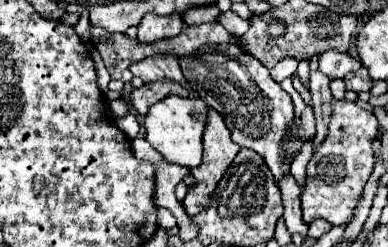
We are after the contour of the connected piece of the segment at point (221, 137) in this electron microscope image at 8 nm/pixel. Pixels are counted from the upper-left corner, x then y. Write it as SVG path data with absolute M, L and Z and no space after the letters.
M211 109L207 119L207 129L203 135L203 165L191 171L191 175L197 179L197 185L189 189L183 201L185 213L189 217L209 207L209 199L215 187L219 185L223 173L233 163L237 153L239 153L239 147L231 141L231 133L225 127L221 115Z

